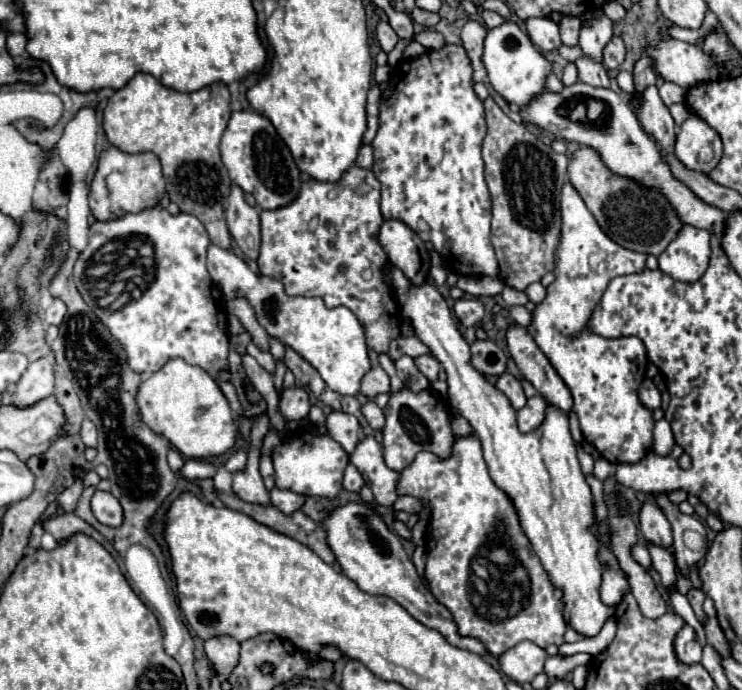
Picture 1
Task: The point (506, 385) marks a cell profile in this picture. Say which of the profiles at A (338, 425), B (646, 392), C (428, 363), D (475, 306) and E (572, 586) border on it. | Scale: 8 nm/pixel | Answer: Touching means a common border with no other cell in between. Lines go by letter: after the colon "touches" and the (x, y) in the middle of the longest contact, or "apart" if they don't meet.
A: apart
B: apart
C: apart
D: apart
E: touches (504, 395)

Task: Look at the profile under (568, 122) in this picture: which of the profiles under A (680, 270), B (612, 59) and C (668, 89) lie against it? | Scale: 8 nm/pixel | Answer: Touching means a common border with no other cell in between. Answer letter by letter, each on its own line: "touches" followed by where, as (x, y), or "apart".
A: touches (697, 227)
B: apart
C: apart

